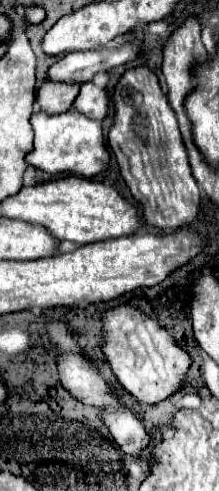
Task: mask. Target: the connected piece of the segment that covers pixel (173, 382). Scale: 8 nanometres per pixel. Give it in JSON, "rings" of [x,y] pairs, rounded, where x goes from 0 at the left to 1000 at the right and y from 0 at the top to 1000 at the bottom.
{"rings":[[[548,619],[475,640],[475,676],[466,717],[484,721],[539,778],[603,807],[667,823],[712,823],[831,786],[831,770],[868,749],[868,725],[849,713],[804,705],[767,676],[703,652],[621,627]]]}

